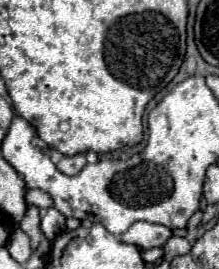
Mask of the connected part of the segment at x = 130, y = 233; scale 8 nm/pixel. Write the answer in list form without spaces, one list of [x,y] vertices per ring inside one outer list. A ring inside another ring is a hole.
[[[135,222],[123,236],[119,236],[119,240],[123,240],[123,244],[135,244],[147,250],[147,248],[155,248],[157,244],[161,246],[161,240],[165,242],[169,236],[171,236],[171,230],[161,224]]]

